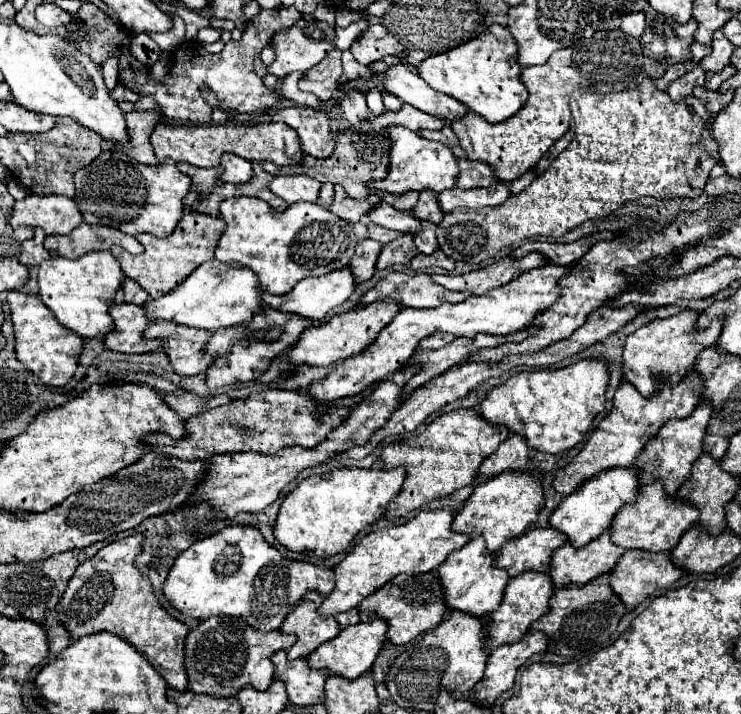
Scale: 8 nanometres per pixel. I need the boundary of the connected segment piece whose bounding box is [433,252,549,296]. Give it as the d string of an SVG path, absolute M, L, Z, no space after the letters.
M529 252L525 258L511 258L505 256L499 262L485 266L481 270L475 272L467 272L461 276L445 276L445 274L433 274L433 280L441 286L445 286L447 290L469 290L471 294L485 294L493 288L499 288L507 282L511 282L513 278L521 276L523 272L531 270L531 268L539 268L549 264L547 258L539 252Z

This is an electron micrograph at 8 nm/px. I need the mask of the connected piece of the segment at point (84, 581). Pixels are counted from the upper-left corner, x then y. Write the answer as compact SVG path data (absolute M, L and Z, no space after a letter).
M131 534L107 544L93 558L79 564L67 584L63 598L59 600L59 622L67 626L71 642L79 640L85 634L117 634L151 662L151 666L163 676L169 688L187 690L183 642L189 634L189 628L183 622L171 618L161 608L153 594L151 582L139 574L135 558L141 552L141 542L141 534Z

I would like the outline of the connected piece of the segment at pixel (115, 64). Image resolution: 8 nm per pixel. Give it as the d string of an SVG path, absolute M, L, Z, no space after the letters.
M107 58L107 62L103 62L103 74L105 74L107 90L115 88L115 84L117 84L117 72L119 72L119 60L117 58Z

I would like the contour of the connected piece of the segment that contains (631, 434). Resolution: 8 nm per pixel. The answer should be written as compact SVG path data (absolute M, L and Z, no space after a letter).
M689 372L677 386L669 388L669 384L663 384L653 398L641 396L633 384L621 382L613 396L613 408L611 412L597 424L597 428L591 432L585 448L563 468L557 470L553 480L553 490L569 496L575 492L585 480L591 476L609 470L609 468L629 468L635 456L645 448L645 444L659 432L659 428L671 420L671 418L687 418L695 406L699 404L699 394L703 388L703 380L697 378L693 372Z

